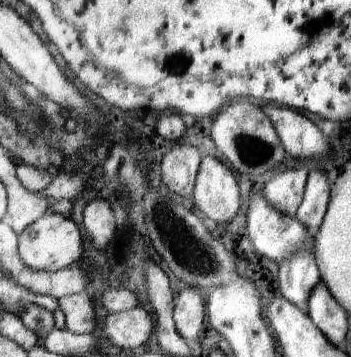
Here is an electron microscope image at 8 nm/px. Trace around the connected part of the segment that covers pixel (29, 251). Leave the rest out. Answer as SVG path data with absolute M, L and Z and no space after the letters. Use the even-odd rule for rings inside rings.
M46 213L19 233L18 255L29 269L35 269L35 271L65 270L73 263L73 259L79 261L83 255L81 233L73 219L57 213Z

